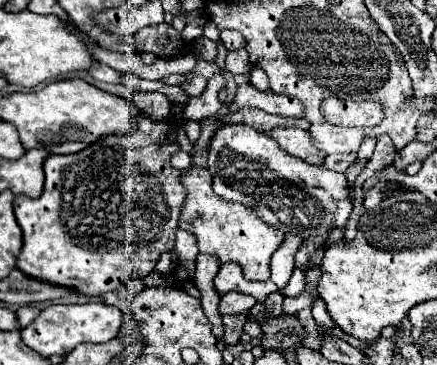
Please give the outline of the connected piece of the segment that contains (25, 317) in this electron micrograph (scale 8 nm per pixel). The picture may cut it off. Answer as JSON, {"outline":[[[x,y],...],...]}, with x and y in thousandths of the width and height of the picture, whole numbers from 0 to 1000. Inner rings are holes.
{"outline":[[[46,841],[46,847],[37,852],[41,890],[50,890],[50,901],[55,901],[64,885],[73,885],[73,879],[82,874],[87,858],[92,858],[92,847],[82,847],[82,841]]]}

